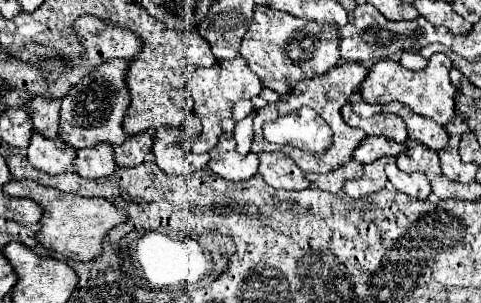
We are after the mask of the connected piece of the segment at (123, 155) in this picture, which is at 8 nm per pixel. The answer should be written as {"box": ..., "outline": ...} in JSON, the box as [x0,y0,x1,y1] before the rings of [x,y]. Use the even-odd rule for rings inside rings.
{"box":[113,133,153,167],"outline":[[[139,133],[135,137],[129,137],[123,145],[113,145],[115,163],[119,167],[137,167],[151,153],[151,147],[153,147],[153,137],[149,133]]]}

